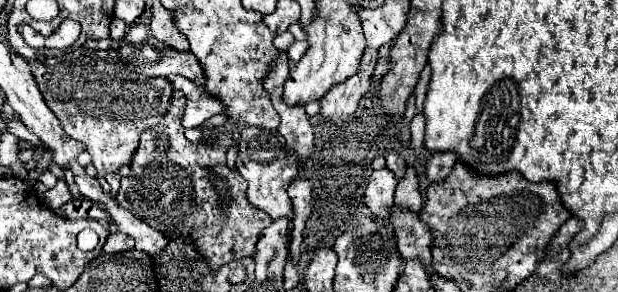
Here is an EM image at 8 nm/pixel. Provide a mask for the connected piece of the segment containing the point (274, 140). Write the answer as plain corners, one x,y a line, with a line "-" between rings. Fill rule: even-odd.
247,126
241,130
241,148
237,158
237,170
239,174
249,182
247,198
249,204
265,214
271,216
271,220
277,218
293,218
293,206
291,198
287,196
289,184
297,178
297,160
293,154
287,154
285,140
279,140
277,130
261,130
255,126

